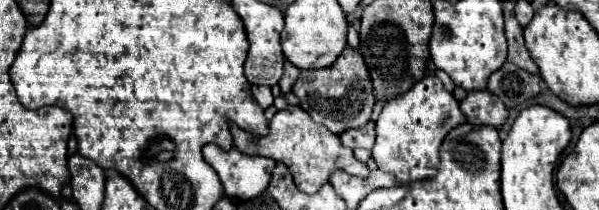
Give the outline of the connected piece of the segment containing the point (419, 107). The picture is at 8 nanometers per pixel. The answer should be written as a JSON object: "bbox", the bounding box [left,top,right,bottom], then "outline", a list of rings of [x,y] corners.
{"bbox":[373,76,467,184],"outline":[[[425,76],[407,94],[397,96],[383,106],[383,110],[377,118],[377,140],[375,140],[375,146],[373,146],[373,160],[377,162],[379,170],[393,174],[399,184],[409,184],[409,182],[417,182],[417,180],[435,178],[437,166],[439,166],[439,146],[441,146],[443,138],[453,128],[457,128],[459,124],[465,124],[465,122],[467,120],[465,120],[463,112],[459,110],[459,102],[443,88],[441,80],[437,76]]]}

